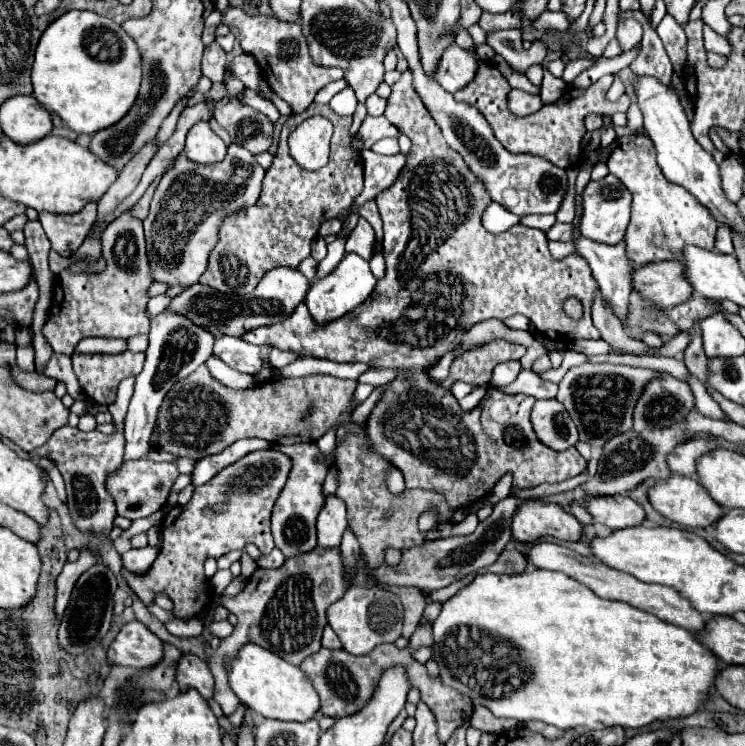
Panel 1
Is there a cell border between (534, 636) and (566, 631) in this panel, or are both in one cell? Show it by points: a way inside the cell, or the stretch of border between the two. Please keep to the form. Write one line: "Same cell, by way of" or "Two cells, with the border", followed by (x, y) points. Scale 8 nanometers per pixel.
Same cell, by way of (550, 635)

